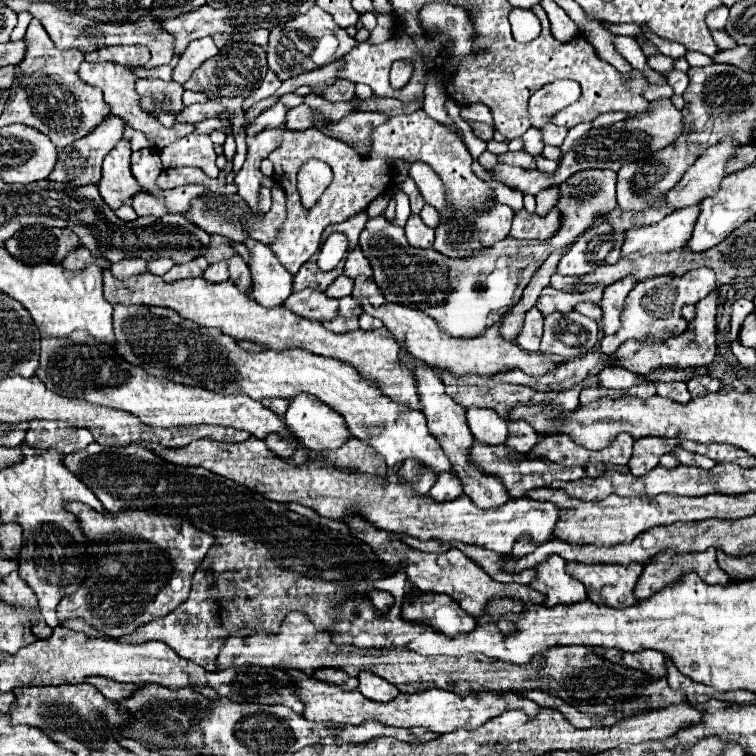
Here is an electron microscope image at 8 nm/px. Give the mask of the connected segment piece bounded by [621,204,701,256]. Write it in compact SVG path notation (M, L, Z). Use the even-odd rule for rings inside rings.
M695 204L675 210L655 226L627 230L627 240L623 242L621 256L629 256L633 252L651 254L651 252L683 250L693 234L699 212L701 212L699 204Z

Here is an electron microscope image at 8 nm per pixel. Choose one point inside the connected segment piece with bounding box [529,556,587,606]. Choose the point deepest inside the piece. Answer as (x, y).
(560, 588)

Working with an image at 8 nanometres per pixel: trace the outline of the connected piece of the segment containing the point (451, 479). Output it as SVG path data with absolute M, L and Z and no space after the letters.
M451 472L439 474L437 482L429 490L429 498L433 498L435 502L449 502L459 498L461 494L463 494L463 486L459 484L457 476L451 476Z

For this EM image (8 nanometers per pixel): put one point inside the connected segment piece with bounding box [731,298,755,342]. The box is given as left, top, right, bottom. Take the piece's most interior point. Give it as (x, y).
(741, 308)

